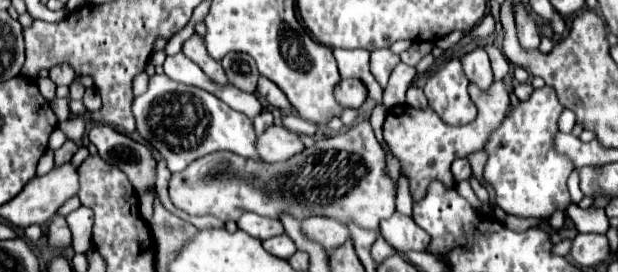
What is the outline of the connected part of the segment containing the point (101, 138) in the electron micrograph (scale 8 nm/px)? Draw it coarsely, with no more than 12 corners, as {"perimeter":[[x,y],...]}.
{"perimeter":[[112,127],[88,139],[106,163],[122,167],[150,219],[156,161],[150,149]]}

